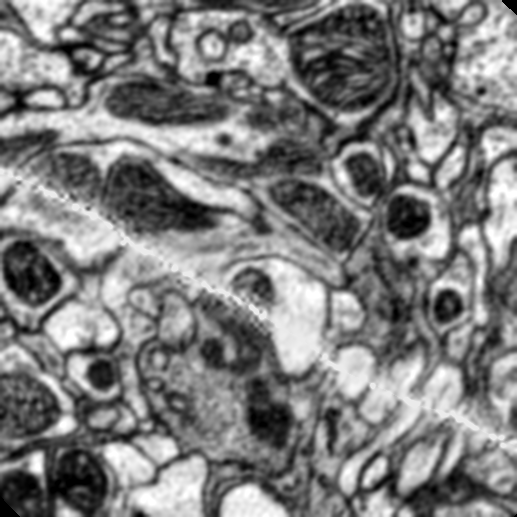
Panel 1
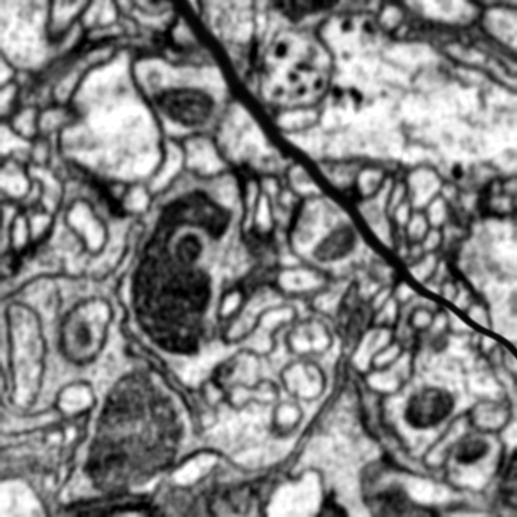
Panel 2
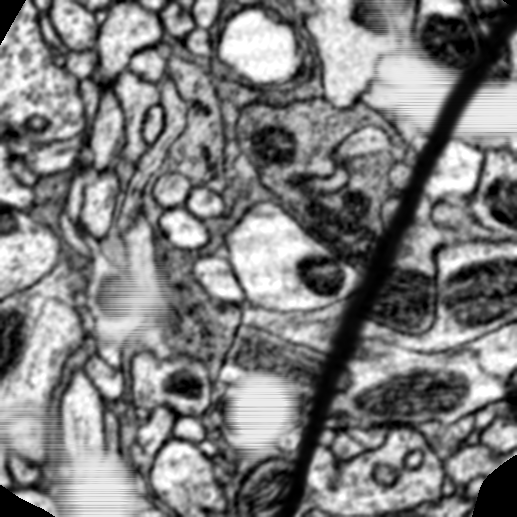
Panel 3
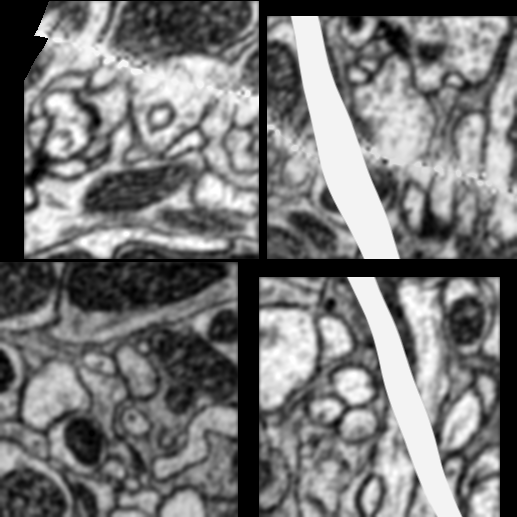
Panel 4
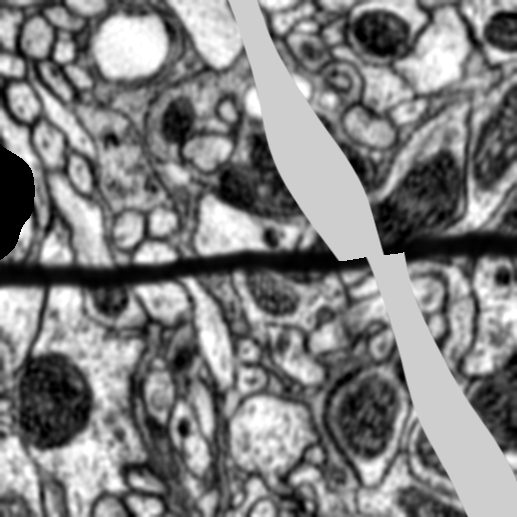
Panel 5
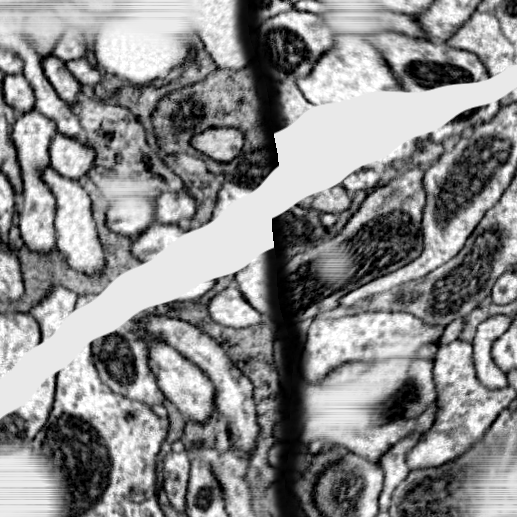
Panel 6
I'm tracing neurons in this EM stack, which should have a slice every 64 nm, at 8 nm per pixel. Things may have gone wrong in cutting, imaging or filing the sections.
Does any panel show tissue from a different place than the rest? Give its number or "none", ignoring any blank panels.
2

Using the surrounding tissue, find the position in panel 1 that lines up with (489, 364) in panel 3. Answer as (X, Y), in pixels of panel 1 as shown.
(79, 116)

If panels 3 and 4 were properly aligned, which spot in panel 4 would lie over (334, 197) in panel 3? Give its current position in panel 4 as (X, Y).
(204, 408)

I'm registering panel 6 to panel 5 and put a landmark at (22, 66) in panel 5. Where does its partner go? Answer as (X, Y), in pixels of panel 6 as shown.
(18, 56)

